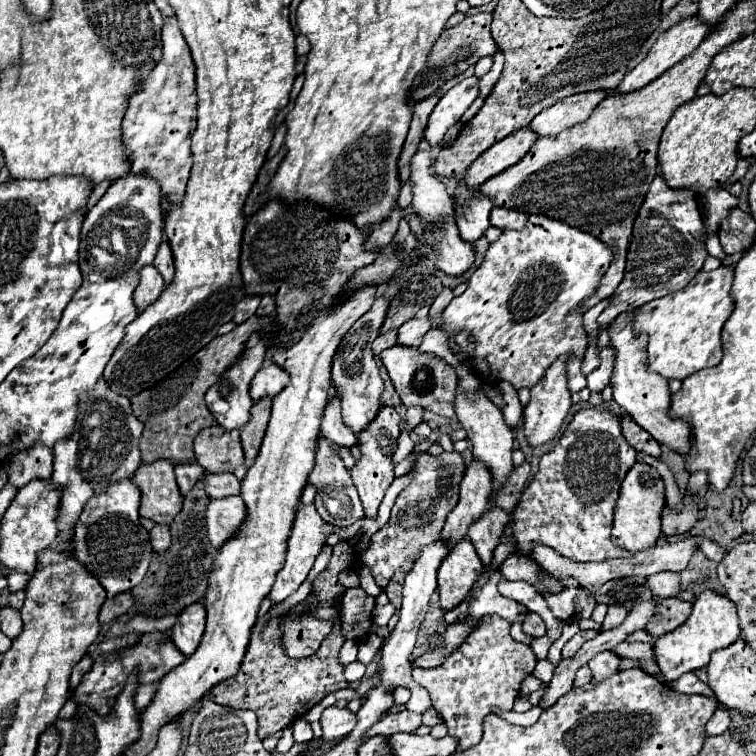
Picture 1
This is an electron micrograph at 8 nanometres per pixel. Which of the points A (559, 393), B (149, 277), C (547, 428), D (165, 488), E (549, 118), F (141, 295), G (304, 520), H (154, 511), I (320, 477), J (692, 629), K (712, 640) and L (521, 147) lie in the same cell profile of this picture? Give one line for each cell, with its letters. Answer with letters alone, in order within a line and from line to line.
A C
B F
D H
E
G
I
J K
L

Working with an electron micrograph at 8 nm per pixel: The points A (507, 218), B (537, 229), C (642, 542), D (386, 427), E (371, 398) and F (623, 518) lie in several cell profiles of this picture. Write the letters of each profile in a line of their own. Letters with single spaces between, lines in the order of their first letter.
A
B
C F
D
E

